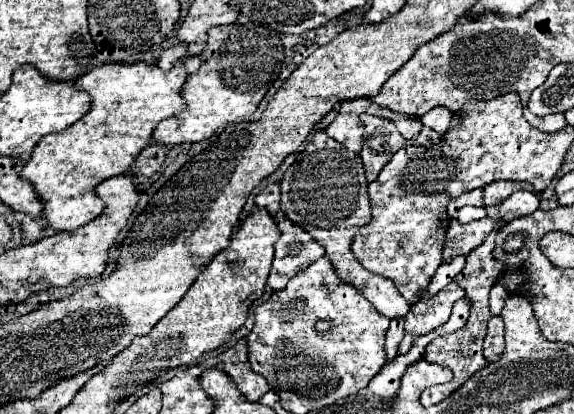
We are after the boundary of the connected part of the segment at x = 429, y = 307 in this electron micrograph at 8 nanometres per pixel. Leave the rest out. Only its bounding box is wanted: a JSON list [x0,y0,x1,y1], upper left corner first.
[398,283,464,353]

